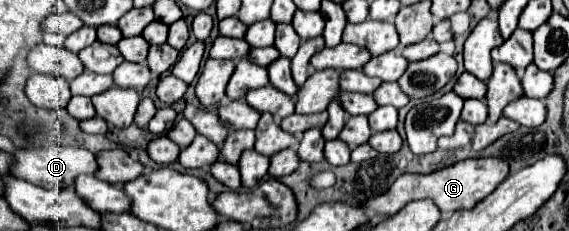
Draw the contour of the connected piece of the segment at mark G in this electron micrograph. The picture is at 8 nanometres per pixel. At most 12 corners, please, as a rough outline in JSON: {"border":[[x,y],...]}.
{"border":[[468,158],[432,174],[402,174],[364,204],[396,214],[430,198],[470,210],[506,180],[502,158]]}

